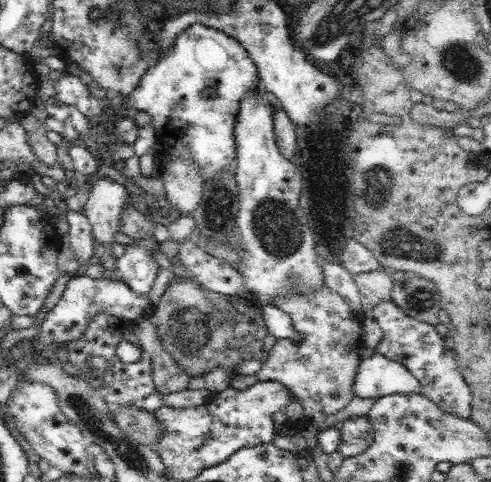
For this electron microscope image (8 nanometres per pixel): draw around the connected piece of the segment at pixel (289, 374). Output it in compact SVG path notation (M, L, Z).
M326 286L309 294L280 294L270 301L290 315L294 328L299 333L298 339L277 341L255 375L258 381L274 380L287 386L303 406L303 414L318 427L328 416L340 412L354 398L352 388L359 368L359 352L363 348L361 316L357 316L337 292L332 292Z

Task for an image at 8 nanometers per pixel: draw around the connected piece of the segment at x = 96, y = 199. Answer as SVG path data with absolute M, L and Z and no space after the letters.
M111 177L94 180L90 197L83 212L91 223L93 239L96 241L96 244L94 244L95 254L100 258L99 264L104 267L107 280L117 279L116 274L114 274L117 268L117 260L110 253L111 243L116 242L116 234L120 232L121 214L131 198L127 194L123 184L114 181Z

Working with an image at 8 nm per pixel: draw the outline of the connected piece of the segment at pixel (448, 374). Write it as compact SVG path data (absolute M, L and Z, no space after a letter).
M392 299L376 304L372 312L372 317L383 332L383 338L376 346L375 353L402 363L420 381L422 393L444 412L457 415L458 418L471 418L473 394L458 370L455 353L444 346L444 340L434 326L406 315Z

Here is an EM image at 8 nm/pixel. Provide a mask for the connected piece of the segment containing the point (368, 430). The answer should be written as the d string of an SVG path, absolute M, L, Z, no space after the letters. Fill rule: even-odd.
M368 415L352 417L336 426L341 434L339 452L345 459L368 450L374 442L374 429Z

